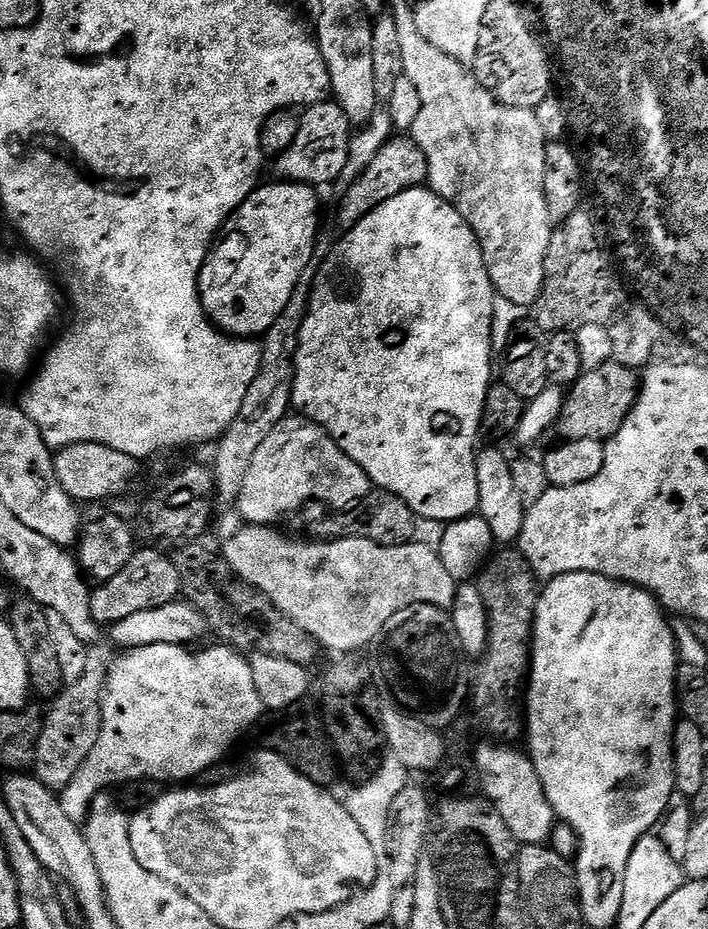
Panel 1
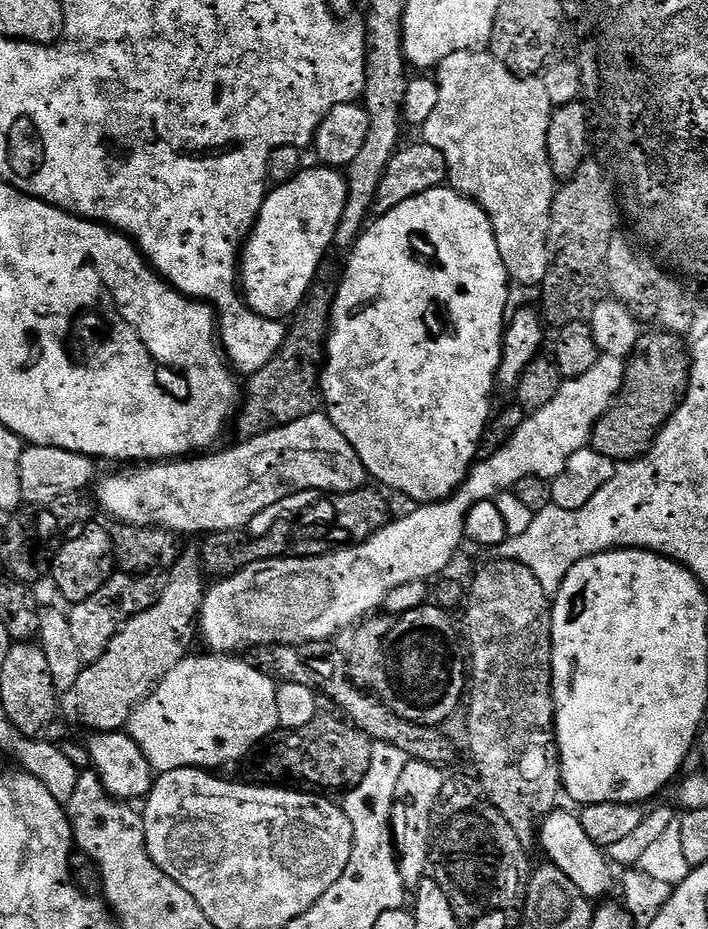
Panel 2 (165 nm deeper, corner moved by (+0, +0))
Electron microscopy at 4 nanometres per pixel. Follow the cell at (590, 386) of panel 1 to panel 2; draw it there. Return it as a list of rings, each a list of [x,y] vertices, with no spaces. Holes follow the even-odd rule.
[[[663,330],[645,331],[638,338],[635,352],[627,357],[620,393],[592,428],[590,447],[617,462],[640,459],[681,403],[688,390],[689,371],[690,352],[681,337]]]

